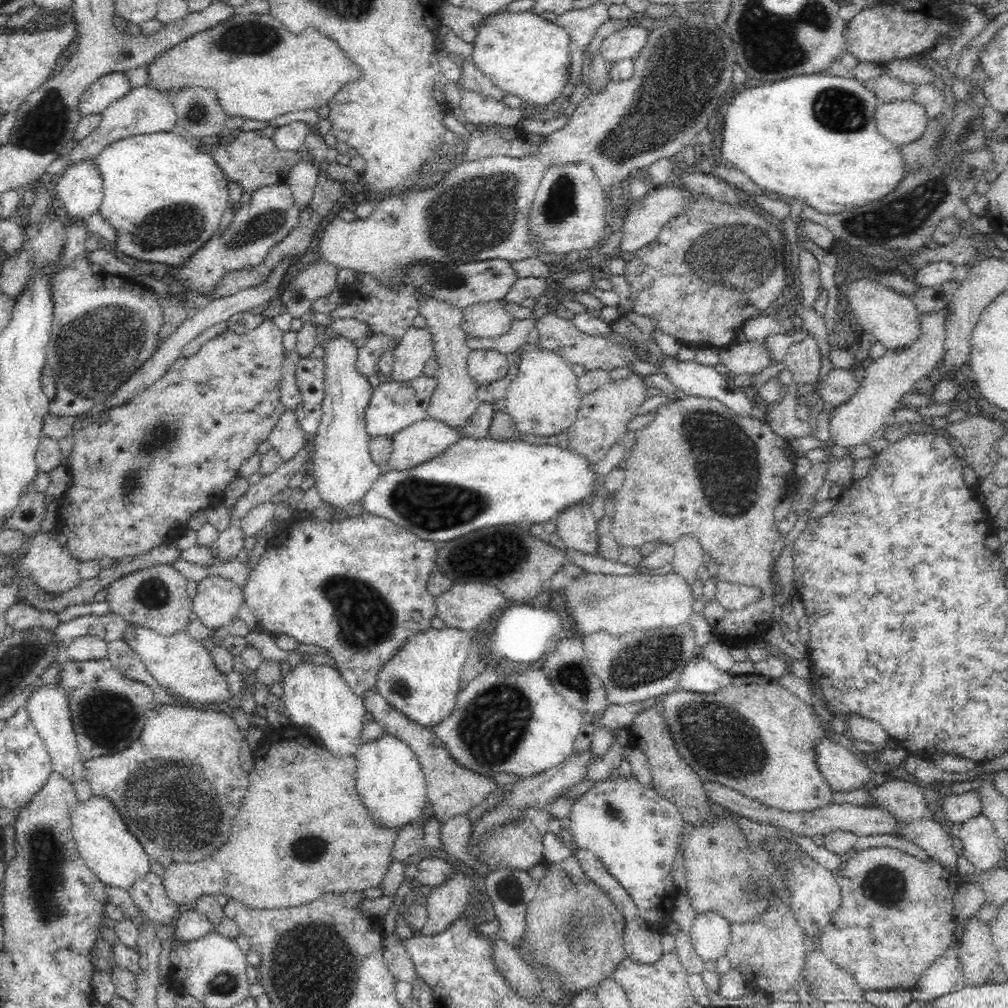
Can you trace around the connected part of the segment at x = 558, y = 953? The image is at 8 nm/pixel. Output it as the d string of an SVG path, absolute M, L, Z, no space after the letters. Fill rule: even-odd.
M571 854L563 861L547 864L547 871L538 878L539 887L536 896L530 901L525 918L525 933L517 948L523 961L532 968L532 964L548 967L548 971L558 973L558 979L564 989L574 992L574 996L585 989L596 993L600 984L612 977L624 956L624 917L614 901L579 867L577 858Z

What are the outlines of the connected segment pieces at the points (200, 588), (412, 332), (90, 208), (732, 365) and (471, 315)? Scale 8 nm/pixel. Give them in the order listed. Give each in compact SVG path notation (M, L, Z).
M208 576L197 583L197 591L192 601L193 616L199 618L208 629L216 630L236 618L244 597L242 589L235 582L218 576Z
M410 326L394 348L394 362L390 378L394 382L414 380L422 375L424 365L433 355L434 343L429 328Z
M96 158L72 163L54 184L54 190L70 219L87 221L99 210L103 199L103 182L97 169Z
M764 340L730 344L718 352L720 368L729 376L758 374L771 364L770 355L764 348Z
M500 301L477 303L463 311L460 328L470 338L498 338L512 328L512 320Z

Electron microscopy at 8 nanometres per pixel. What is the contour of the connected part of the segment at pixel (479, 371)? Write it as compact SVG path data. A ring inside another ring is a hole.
M482 349L471 351L467 360L467 371L478 385L494 382L505 376L509 369L507 355L495 350Z

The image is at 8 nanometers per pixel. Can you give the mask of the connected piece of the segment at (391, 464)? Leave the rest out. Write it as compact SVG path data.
M428 418L415 422L392 436L392 450L384 470L414 468L438 456L460 439L456 429L437 420Z

